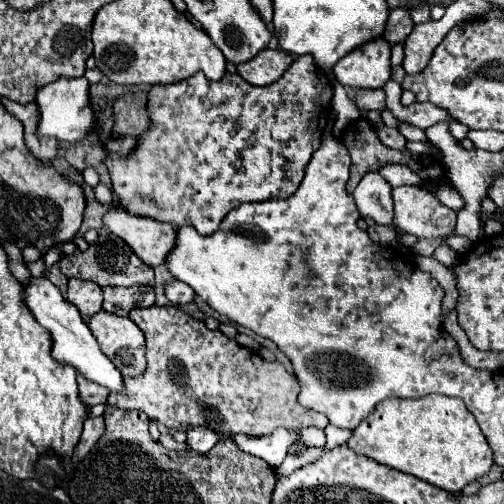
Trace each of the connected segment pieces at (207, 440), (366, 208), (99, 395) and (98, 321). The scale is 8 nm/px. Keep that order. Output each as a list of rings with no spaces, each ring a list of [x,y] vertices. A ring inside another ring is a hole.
[[[202,426],[188,428],[188,432],[186,432],[186,446],[190,450],[206,454],[216,442],[218,442],[218,436],[212,430],[204,430]]]
[[[378,172],[364,174],[360,184],[354,188],[354,198],[362,218],[372,218],[378,224],[392,226],[392,186]]]
[[[78,378],[78,394],[86,406],[102,404],[108,398],[108,390],[104,390],[102,386],[96,386],[94,382],[84,382],[84,378]]]
[[[100,310],[90,318],[90,330],[100,348],[116,362],[124,378],[136,378],[146,370],[146,344],[142,330],[128,318]]]

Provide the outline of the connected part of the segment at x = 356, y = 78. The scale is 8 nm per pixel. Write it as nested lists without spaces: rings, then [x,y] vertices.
[[[376,38],[372,42],[366,42],[360,48],[354,48],[348,52],[346,58],[340,58],[334,66],[334,76],[342,86],[350,88],[382,88],[384,82],[390,78],[390,44],[386,38]]]

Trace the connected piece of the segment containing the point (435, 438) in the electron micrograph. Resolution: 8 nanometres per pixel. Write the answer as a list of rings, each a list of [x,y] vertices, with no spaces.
[[[424,396],[416,400],[382,402],[348,440],[348,446],[378,464],[416,476],[450,494],[480,480],[494,466],[494,454],[464,402],[448,396]]]

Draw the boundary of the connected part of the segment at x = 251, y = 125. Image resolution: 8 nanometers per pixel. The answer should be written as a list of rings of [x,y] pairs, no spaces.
[[[296,56],[294,64],[286,70],[286,74],[274,82],[272,86],[248,86],[248,82],[244,82],[238,74],[226,74],[224,80],[220,82],[212,82],[208,80],[204,74],[194,74],[192,78],[188,78],[186,82],[176,82],[172,86],[154,86],[148,94],[148,114],[152,118],[152,128],[148,132],[144,132],[144,136],[140,136],[138,140],[138,148],[128,156],[128,158],[120,158],[120,156],[108,156],[106,166],[108,172],[112,176],[112,186],[114,192],[120,198],[120,206],[124,210],[128,210],[130,214],[136,216],[148,216],[160,222],[168,222],[172,226],[184,226],[190,224],[194,226],[200,234],[212,234],[218,230],[222,218],[236,206],[240,206],[242,202],[264,202],[264,200],[272,200],[272,198],[290,198],[296,188],[300,186],[302,178],[304,178],[304,168],[310,162],[312,154],[320,148],[322,144],[322,132],[326,128],[328,116],[332,112],[332,84],[326,78],[324,70],[320,70],[314,64],[312,56]]]

